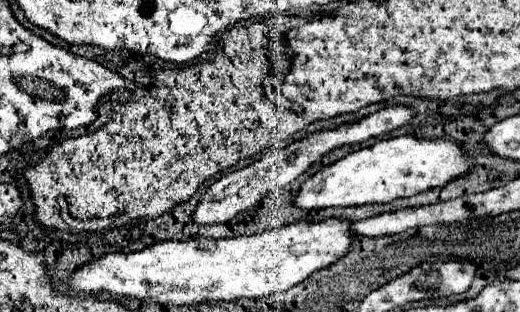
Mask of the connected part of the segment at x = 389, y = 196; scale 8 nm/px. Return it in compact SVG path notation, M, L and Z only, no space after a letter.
M397 136L379 140L369 148L349 152L331 166L323 166L307 178L299 192L293 194L293 204L301 210L319 210L331 206L363 206L393 202L403 196L413 196L429 188L445 186L457 176L471 170L471 162L463 158L461 148L451 138L413 138Z

